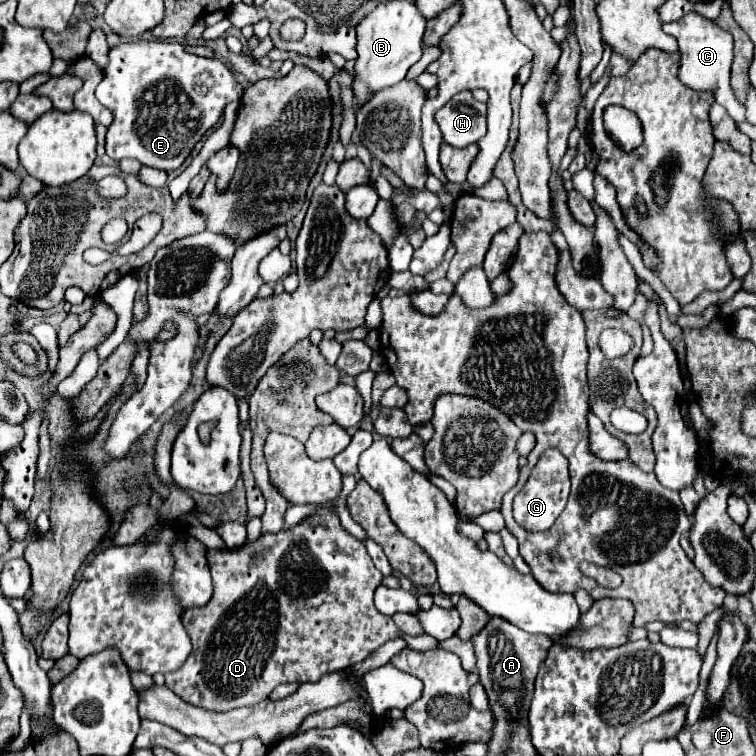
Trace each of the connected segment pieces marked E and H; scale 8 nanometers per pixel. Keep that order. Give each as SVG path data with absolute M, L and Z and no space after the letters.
M120 42L110 48L104 80L96 88L96 98L114 114L114 122L108 126L106 134L106 154L114 160L134 158L142 166L174 172L190 156L192 148L204 138L204 134L220 120L224 108L242 98L242 92L242 86L224 62L188 54L178 42Z
M460 92L434 114L434 120L446 144L466 148L486 134L486 104L478 102L472 92Z

